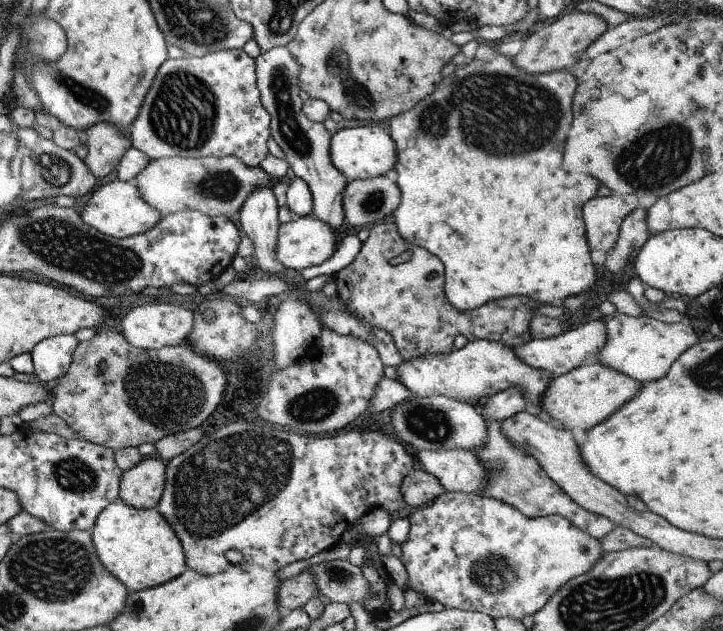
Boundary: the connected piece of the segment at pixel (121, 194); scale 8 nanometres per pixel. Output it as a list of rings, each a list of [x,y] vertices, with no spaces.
[[[113,177],[109,184],[97,186],[78,206],[85,224],[92,230],[103,232],[116,239],[139,235],[156,226],[162,218],[161,212],[149,205],[133,181],[120,181]]]

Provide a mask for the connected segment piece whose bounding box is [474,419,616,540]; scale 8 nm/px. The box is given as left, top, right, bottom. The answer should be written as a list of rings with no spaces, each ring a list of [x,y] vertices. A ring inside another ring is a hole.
[[[484,419],[488,429],[487,441],[484,447],[476,453],[484,466],[489,470],[489,486],[480,495],[503,500],[509,505],[515,506],[520,512],[526,513],[526,517],[543,517],[548,515],[560,515],[568,519],[574,526],[581,528],[589,535],[602,539],[608,536],[616,527],[613,521],[605,516],[594,514],[576,504],[550,477],[542,470],[534,457],[516,448],[501,431],[501,422]]]

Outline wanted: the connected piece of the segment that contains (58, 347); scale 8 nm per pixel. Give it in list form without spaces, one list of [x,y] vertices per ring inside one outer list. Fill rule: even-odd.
[[[60,335],[36,344],[30,353],[36,380],[49,386],[66,376],[78,343],[74,335]]]

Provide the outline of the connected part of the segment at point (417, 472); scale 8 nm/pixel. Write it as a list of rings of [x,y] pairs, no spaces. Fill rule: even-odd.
[[[418,467],[402,481],[401,491],[408,507],[417,509],[431,503],[446,490],[433,474]]]

